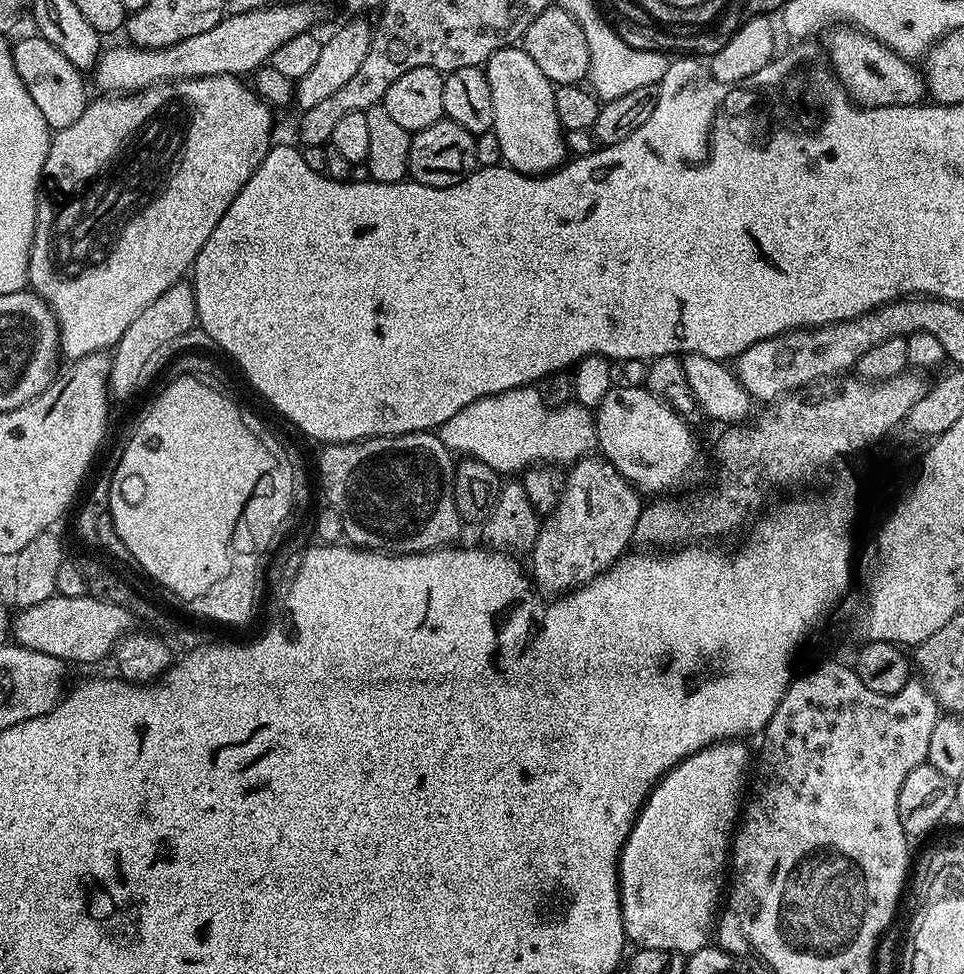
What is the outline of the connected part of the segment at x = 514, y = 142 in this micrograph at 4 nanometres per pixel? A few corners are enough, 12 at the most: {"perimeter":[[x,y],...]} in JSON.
{"perimeter":[[520,46],[484,73],[503,163],[543,176],[569,151],[556,88]]}

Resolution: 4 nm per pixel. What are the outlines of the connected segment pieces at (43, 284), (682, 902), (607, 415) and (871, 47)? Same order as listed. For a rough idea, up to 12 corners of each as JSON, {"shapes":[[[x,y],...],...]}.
{"shapes":[[[239,76],[51,137],[28,284],[69,361],[189,275],[272,140]],[[722,740],[652,787],[620,852],[624,934],[691,954],[746,792]],[[647,388],[596,405],[599,455],[645,497],[673,493],[700,448]],[[859,28],[828,34],[830,67],[866,108],[928,96],[923,71]]]}

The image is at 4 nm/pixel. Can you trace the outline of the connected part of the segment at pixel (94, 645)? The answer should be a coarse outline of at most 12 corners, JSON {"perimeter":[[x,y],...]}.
{"perimeter":[[90,595],[19,609],[21,648],[92,664],[133,629],[128,608]]}

